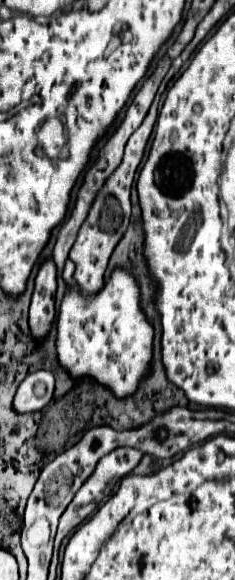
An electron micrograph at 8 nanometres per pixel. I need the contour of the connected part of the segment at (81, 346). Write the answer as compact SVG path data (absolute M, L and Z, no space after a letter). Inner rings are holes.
M68 260L62 279L68 286L56 320L56 350L60 364L72 376L90 376L108 386L114 396L134 394L152 358L152 324L138 306L138 284L124 270L114 270L110 282L93 295L84 295L73 279L74 262Z

